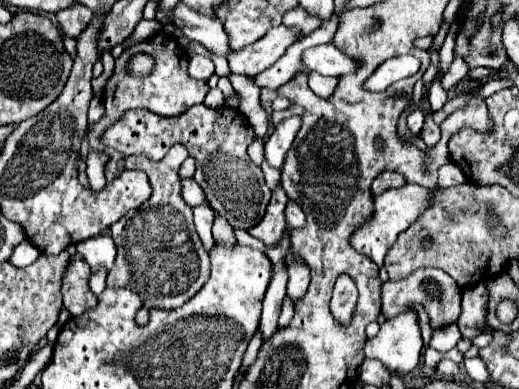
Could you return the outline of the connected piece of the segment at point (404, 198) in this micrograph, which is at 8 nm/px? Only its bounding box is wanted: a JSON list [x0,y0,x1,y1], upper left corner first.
[349,183,433,267]

